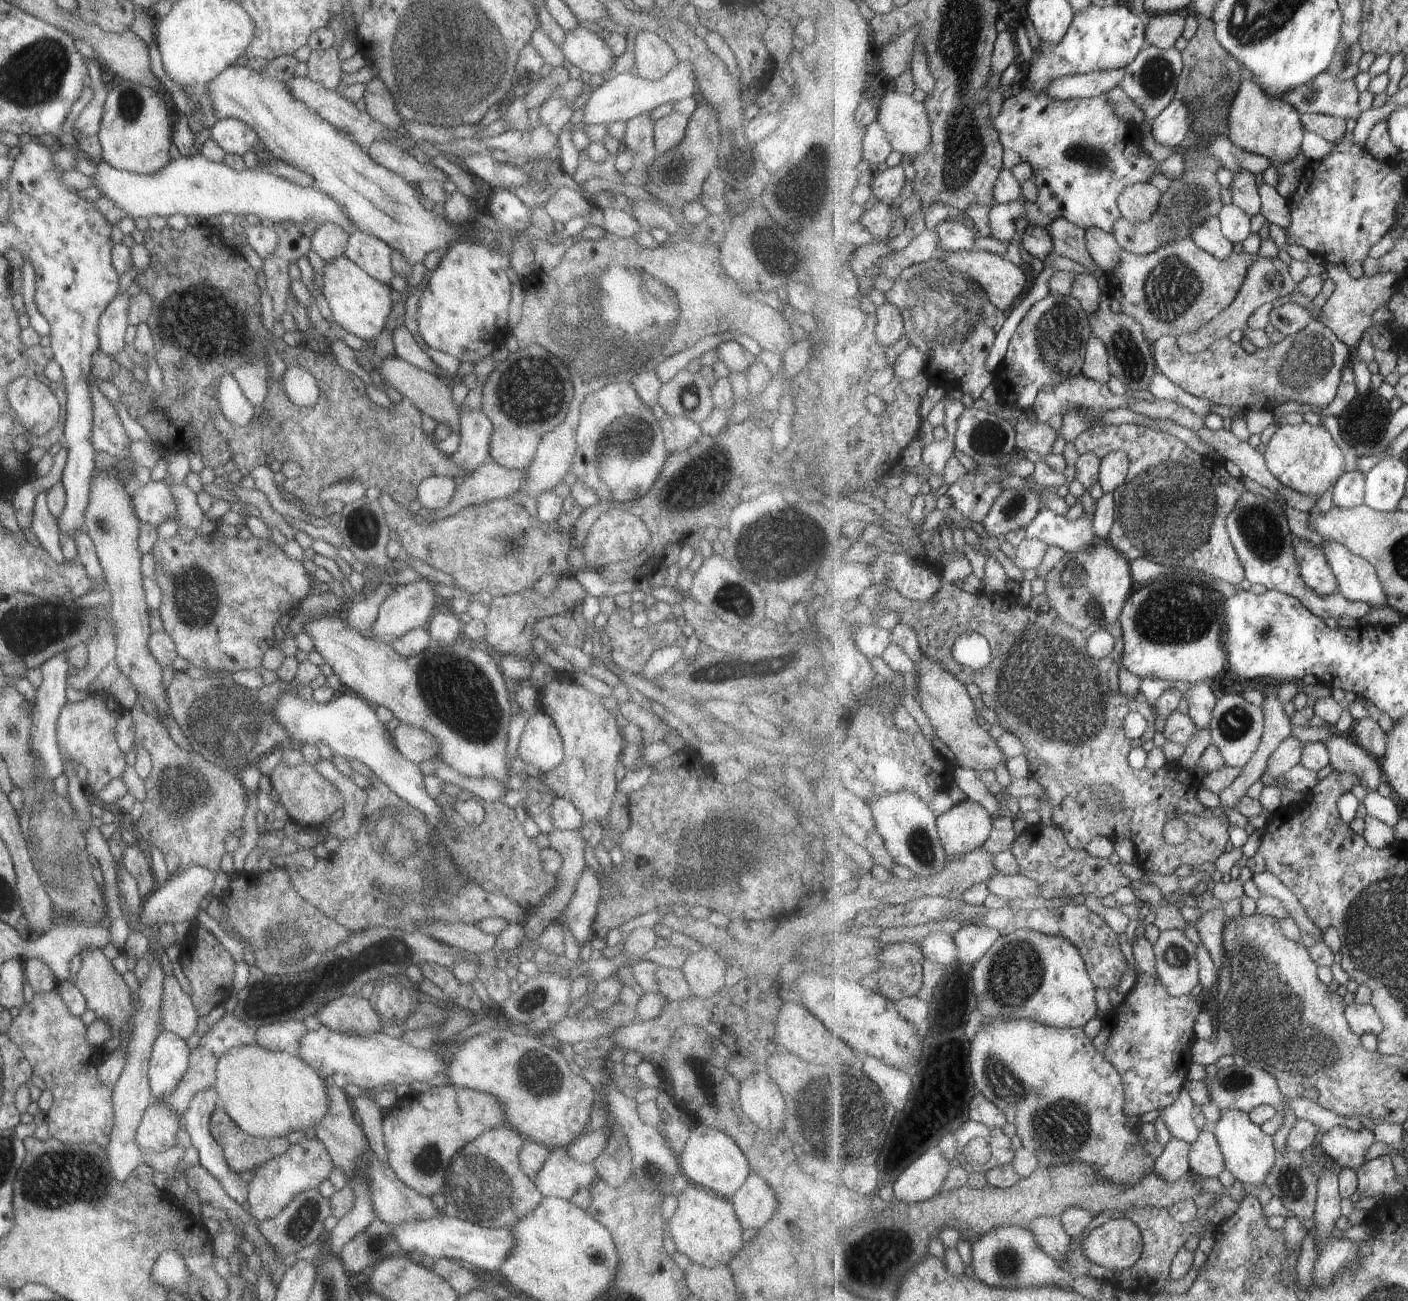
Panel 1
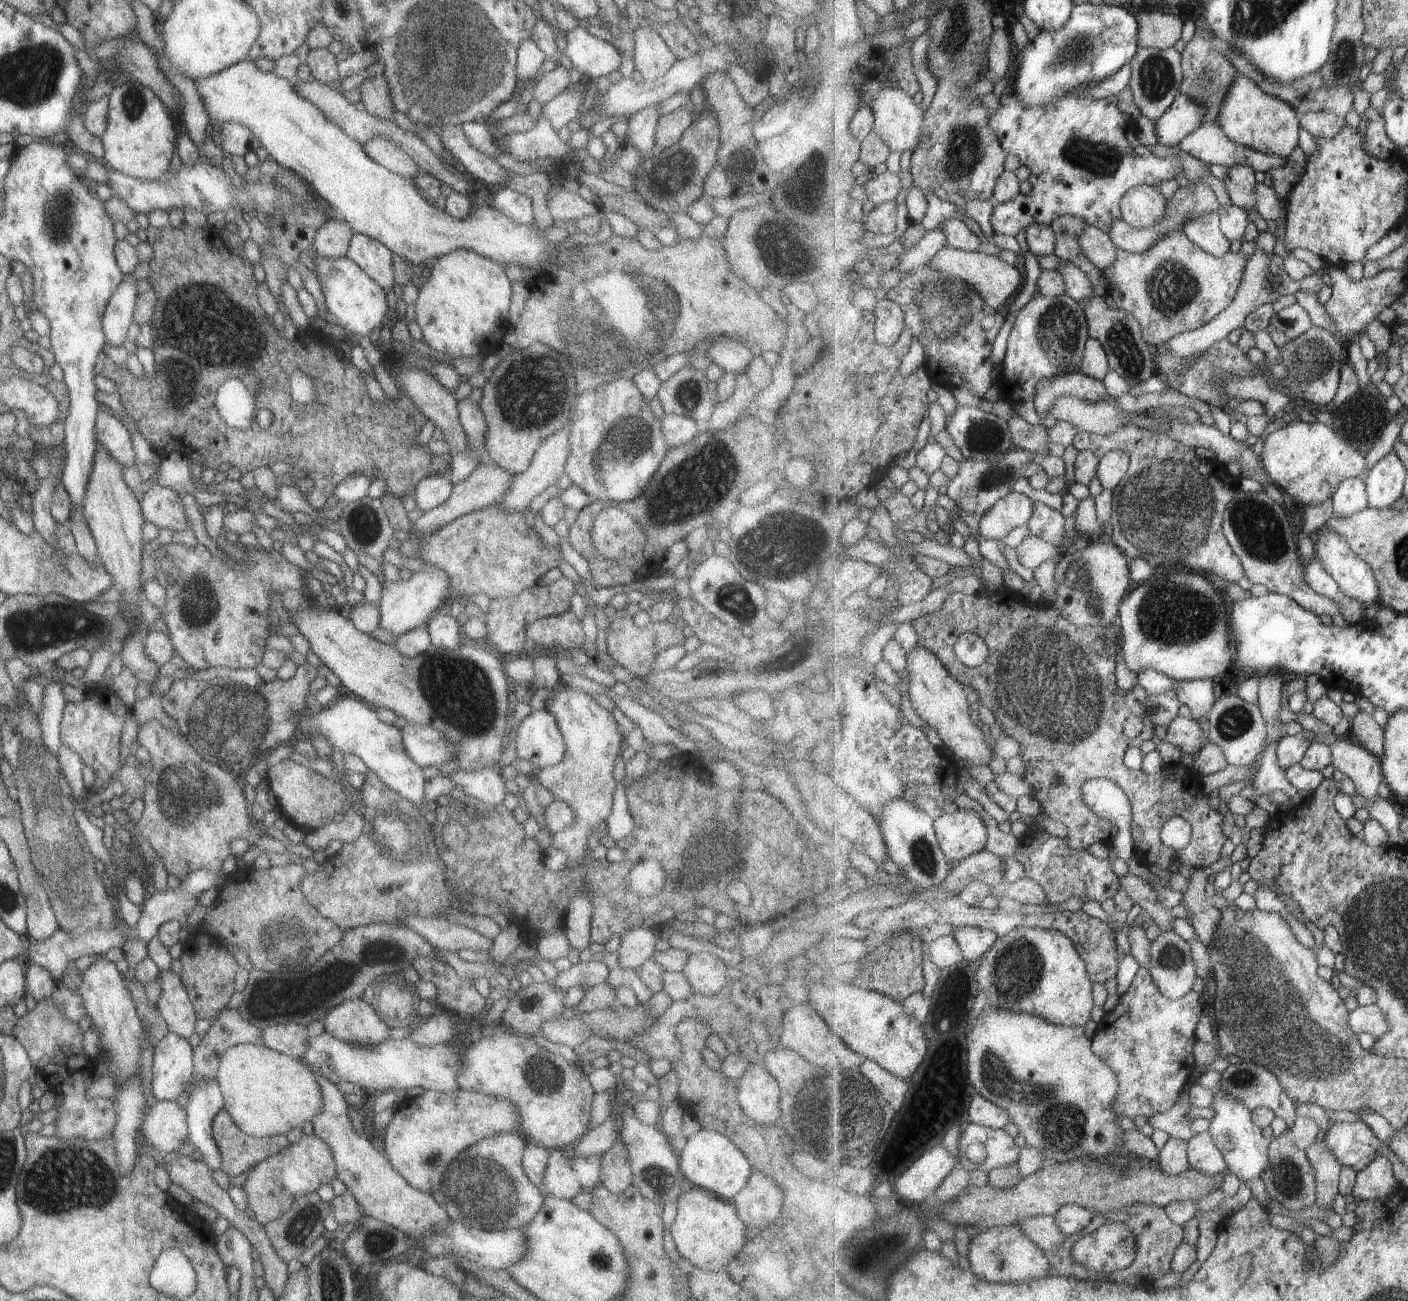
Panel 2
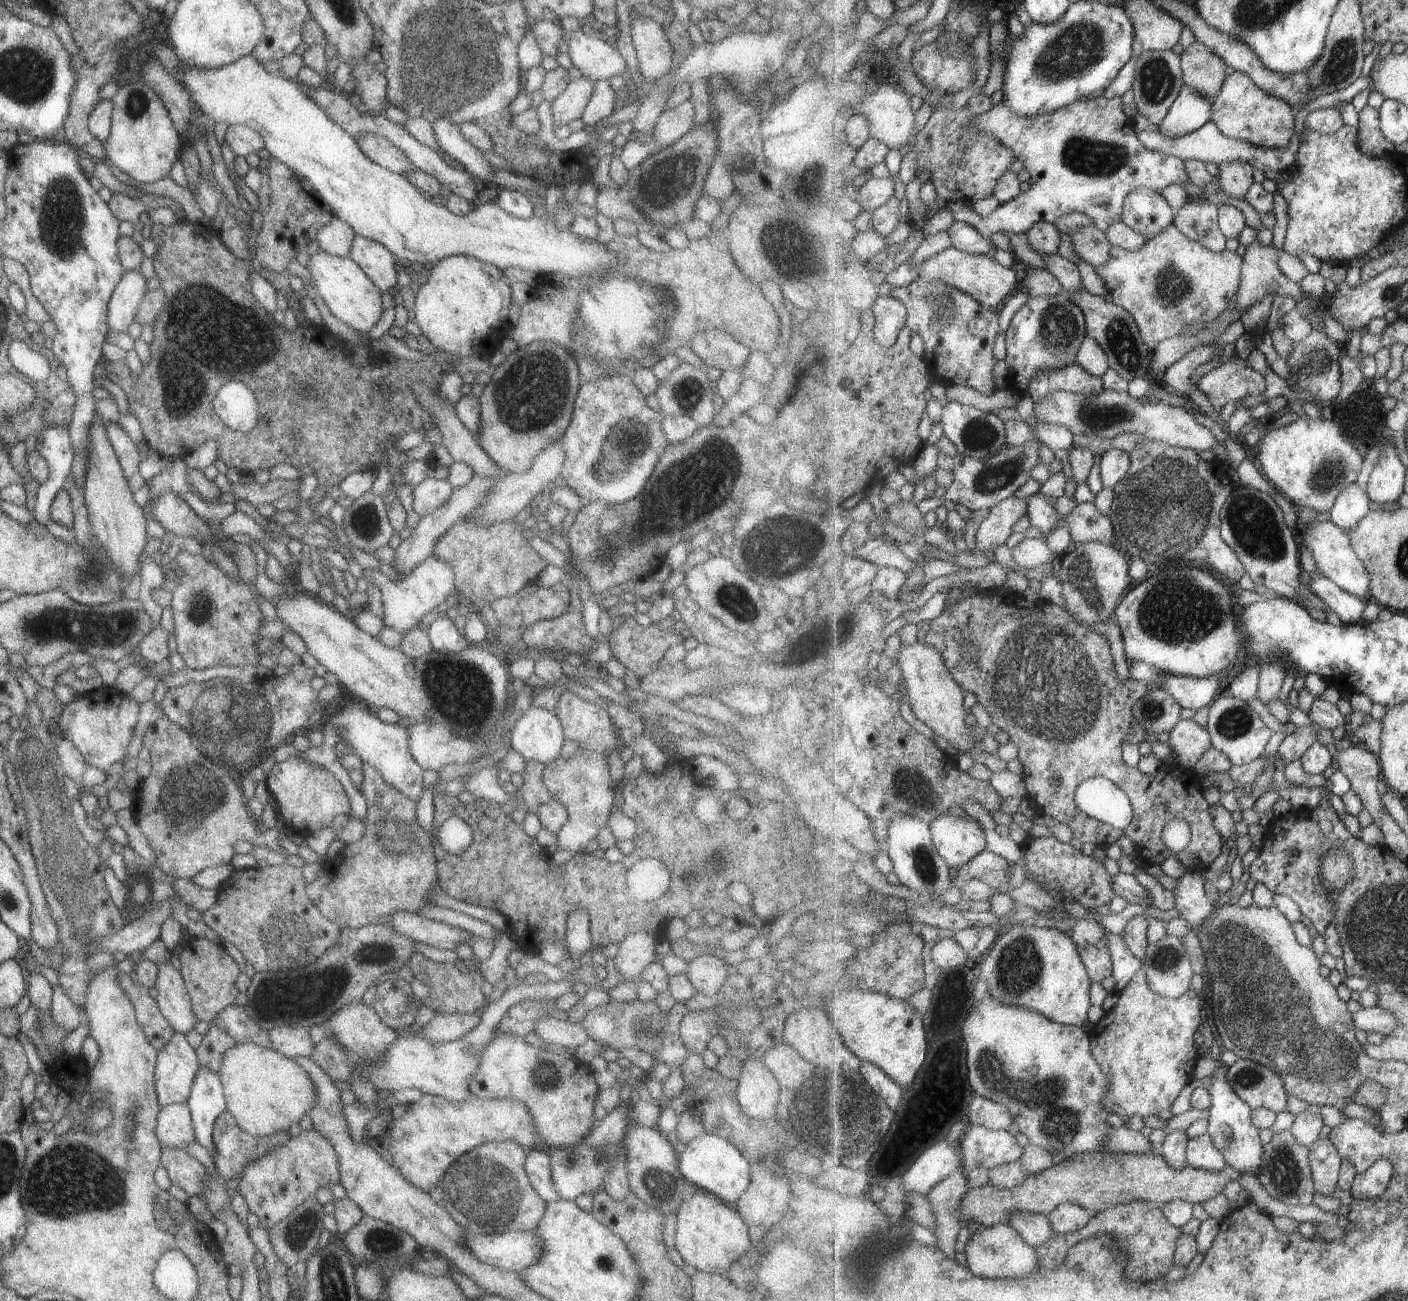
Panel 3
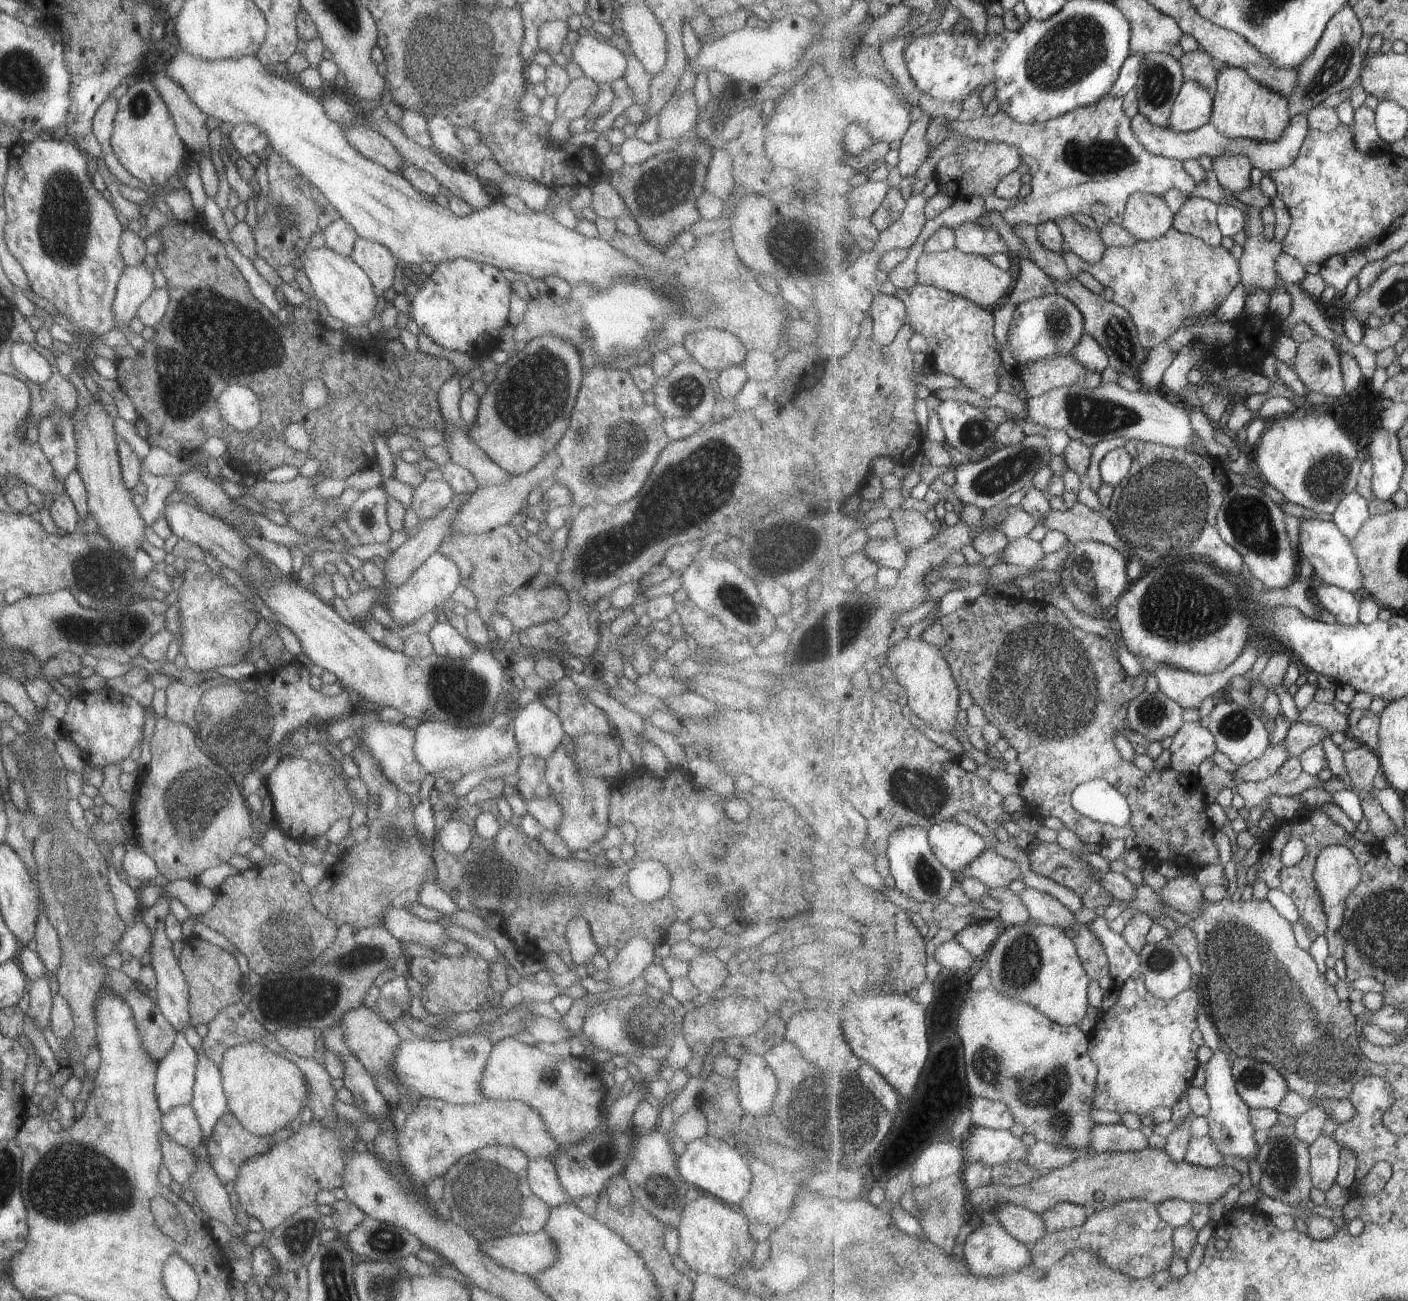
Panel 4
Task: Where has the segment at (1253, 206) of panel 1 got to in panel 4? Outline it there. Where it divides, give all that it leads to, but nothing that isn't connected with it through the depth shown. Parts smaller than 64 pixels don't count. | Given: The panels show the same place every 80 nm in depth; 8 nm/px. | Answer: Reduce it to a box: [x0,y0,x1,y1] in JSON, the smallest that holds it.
[1212,153,1254,194]

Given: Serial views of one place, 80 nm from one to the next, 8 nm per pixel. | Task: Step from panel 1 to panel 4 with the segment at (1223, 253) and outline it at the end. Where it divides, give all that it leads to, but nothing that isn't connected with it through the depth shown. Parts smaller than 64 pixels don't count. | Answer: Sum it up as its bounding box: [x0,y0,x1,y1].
[1174,197,1224,247]

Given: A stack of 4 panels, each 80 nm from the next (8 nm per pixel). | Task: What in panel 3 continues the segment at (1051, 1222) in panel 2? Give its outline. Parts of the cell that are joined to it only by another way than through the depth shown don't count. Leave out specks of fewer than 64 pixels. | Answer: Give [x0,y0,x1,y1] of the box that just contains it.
[1008,1211,1055,1247]

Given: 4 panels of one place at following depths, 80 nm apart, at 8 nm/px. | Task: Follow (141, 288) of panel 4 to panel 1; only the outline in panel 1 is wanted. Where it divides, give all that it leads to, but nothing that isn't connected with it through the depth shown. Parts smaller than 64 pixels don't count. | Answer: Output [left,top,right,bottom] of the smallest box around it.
[97,291,128,357]

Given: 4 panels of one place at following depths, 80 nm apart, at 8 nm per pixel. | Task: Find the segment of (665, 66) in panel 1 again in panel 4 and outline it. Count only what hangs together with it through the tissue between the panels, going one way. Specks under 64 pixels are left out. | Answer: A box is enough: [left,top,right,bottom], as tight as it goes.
[618,2,666,76]

